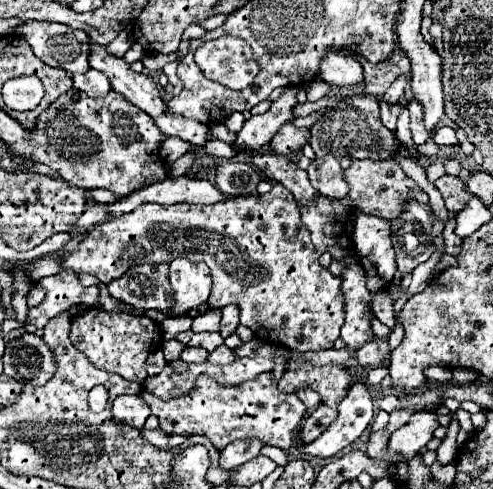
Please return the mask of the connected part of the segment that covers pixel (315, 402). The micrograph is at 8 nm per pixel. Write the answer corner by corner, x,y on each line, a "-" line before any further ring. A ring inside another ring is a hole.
302,388
302,390
298,390
296,392
296,396
308,406
308,412
314,412
316,410
316,406
320,406
322,404
322,400
320,400
320,396
318,396
318,392
314,392
314,390
310,390
310,388

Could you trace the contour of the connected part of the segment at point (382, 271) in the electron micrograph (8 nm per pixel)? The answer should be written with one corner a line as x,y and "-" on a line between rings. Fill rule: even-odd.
360,214
354,224
358,262
366,270
366,288
376,294
384,290
396,272
396,258
390,240
390,222

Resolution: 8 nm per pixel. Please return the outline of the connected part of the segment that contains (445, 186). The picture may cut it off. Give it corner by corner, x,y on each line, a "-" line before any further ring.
442,176
434,182
434,186
440,190
440,194
444,196
444,202
446,202
446,210
450,214
458,214
466,202
472,198
466,188
464,188
464,182
458,178
458,176

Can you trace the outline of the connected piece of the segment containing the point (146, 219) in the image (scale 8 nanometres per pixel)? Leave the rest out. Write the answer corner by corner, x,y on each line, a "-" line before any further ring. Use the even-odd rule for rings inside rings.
276,184
268,194
238,196
230,198
228,202
210,206
142,204
130,214
122,214
110,222
96,224
94,230
88,232
86,240
80,242
78,250
64,256
64,268
74,272
88,272
102,280
102,284
108,284
136,264
170,264
174,258
204,260
214,280
208,304
212,308
236,304
240,308
240,324
248,326
258,340
298,352
308,352
328,350
340,338
340,328
344,324
344,300
340,292
342,280
320,266
318,252
310,240
310,232
300,224
298,204
294,196
290,196
290,190
282,188
282,184

